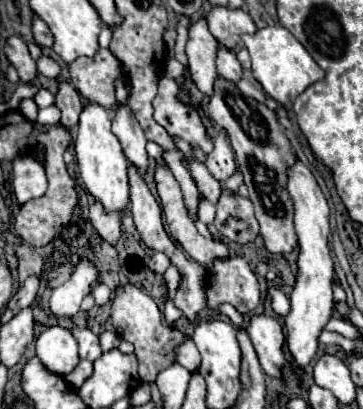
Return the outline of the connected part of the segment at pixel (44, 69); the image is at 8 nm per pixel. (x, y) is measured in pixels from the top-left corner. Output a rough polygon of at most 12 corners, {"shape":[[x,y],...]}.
{"shape":[[42,56],[38,72],[48,78],[58,78],[60,66],[56,60]]}

